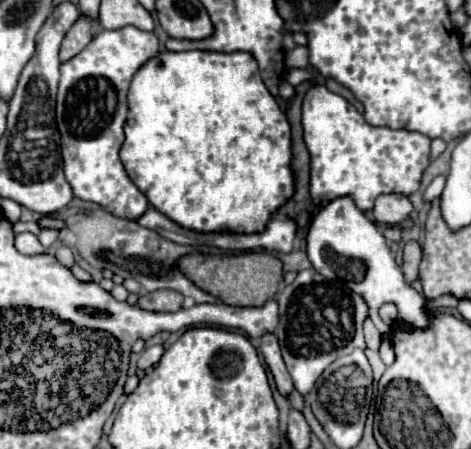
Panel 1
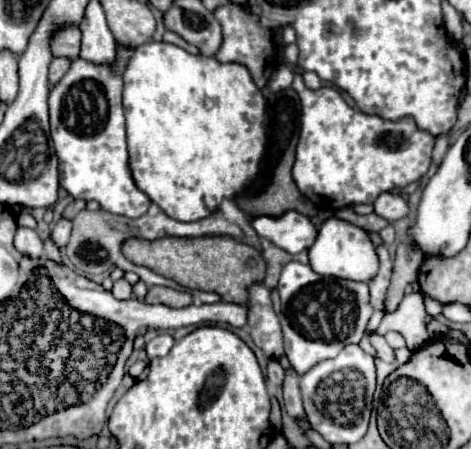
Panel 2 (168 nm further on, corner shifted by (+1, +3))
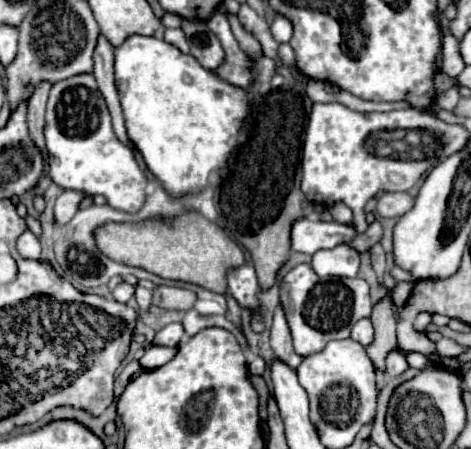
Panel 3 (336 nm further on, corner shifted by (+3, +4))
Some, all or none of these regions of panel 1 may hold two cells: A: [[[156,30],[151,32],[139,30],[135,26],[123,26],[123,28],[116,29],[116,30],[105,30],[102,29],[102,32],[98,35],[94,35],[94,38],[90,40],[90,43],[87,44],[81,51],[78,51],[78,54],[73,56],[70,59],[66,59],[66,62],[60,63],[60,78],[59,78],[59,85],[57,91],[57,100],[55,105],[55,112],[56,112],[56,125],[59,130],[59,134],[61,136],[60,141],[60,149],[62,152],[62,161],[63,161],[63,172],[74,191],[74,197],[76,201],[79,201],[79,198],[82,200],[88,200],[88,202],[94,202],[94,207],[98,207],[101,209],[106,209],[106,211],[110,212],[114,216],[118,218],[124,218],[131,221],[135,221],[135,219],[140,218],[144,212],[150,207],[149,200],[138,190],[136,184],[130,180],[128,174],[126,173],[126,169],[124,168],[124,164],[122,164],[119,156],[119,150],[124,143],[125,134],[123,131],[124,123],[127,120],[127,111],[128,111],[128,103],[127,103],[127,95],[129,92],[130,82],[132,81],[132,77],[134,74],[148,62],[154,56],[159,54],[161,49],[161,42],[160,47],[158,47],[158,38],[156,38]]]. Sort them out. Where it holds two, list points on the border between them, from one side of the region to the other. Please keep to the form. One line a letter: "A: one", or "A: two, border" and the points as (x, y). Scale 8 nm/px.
A: one

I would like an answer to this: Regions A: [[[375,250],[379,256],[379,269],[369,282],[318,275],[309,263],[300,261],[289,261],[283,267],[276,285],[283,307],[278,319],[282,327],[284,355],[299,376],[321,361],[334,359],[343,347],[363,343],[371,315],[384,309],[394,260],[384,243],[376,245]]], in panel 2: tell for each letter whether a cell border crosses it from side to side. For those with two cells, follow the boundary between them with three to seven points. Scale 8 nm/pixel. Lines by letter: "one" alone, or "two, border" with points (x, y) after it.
A: two, border (367, 282), (369, 301), (375, 310)

